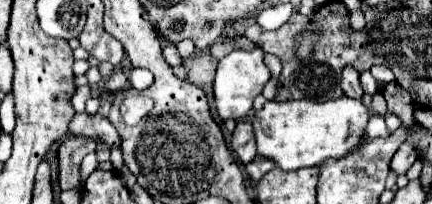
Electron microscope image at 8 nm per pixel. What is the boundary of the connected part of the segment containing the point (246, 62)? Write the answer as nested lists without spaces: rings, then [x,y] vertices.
[[[260,47],[252,51],[234,49],[232,53],[228,53],[224,59],[220,59],[214,79],[214,101],[216,101],[218,115],[222,119],[230,119],[230,117],[236,121],[244,119],[250,113],[256,95],[262,93],[268,81],[270,81],[270,69],[264,65],[264,51]]]

